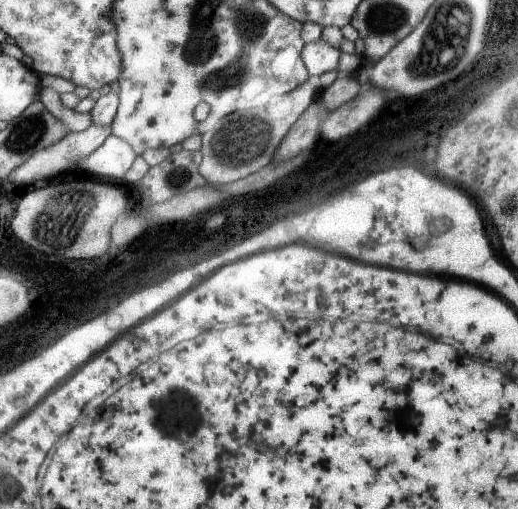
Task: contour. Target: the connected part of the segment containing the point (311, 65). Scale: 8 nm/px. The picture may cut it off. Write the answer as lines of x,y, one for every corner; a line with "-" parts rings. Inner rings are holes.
320,38
307,43
301,52
307,73
316,80
319,76
337,69
341,52

